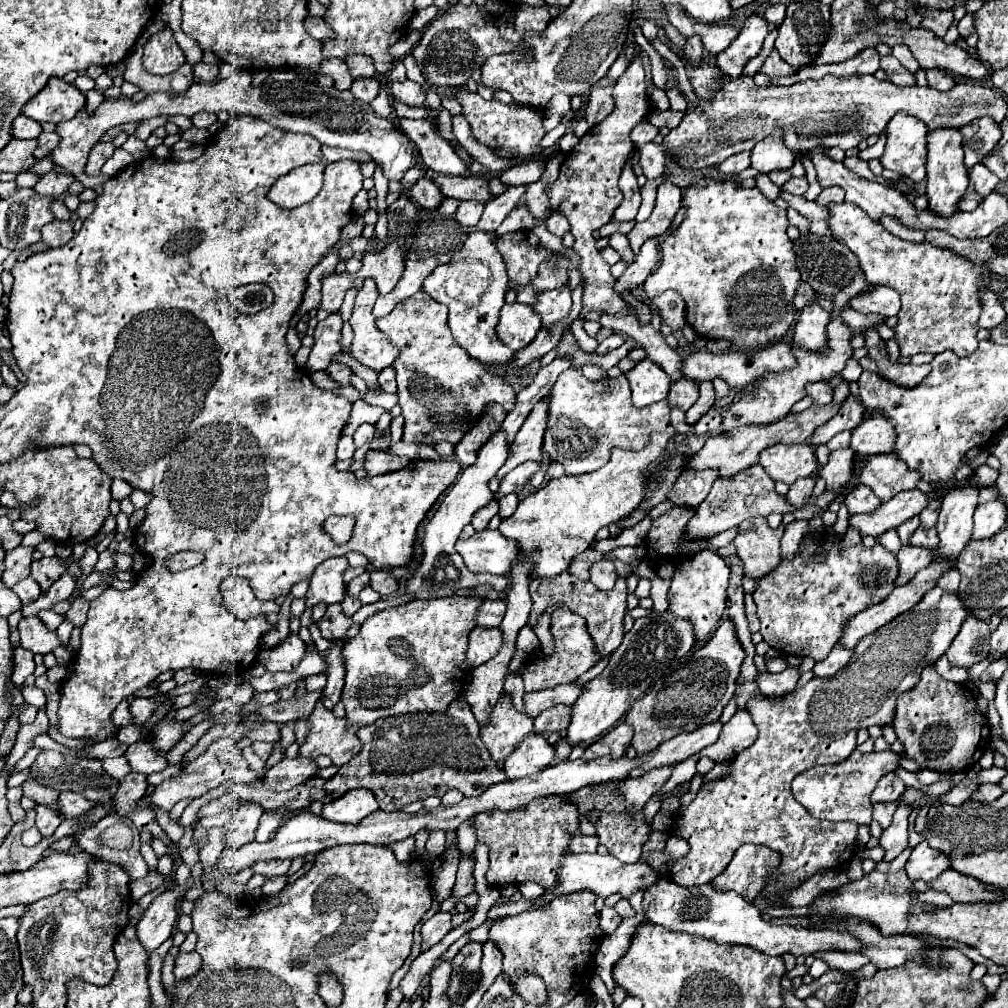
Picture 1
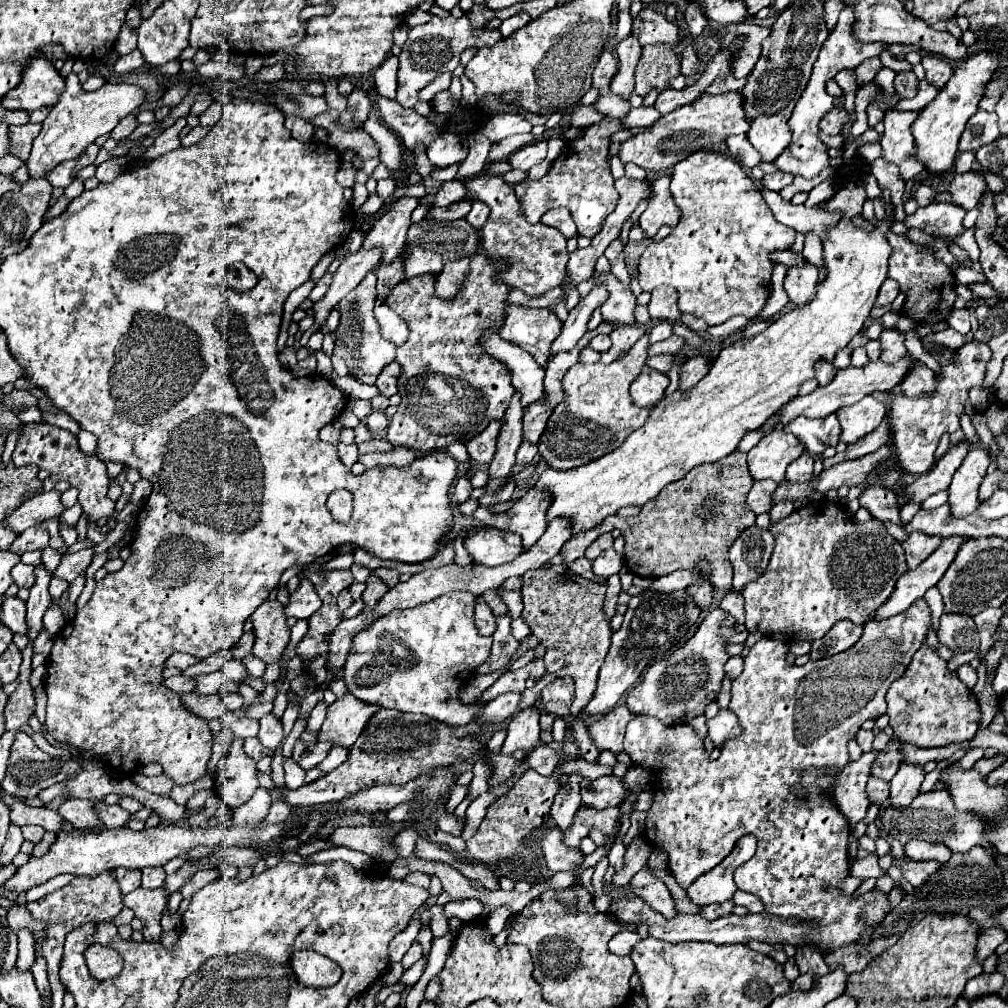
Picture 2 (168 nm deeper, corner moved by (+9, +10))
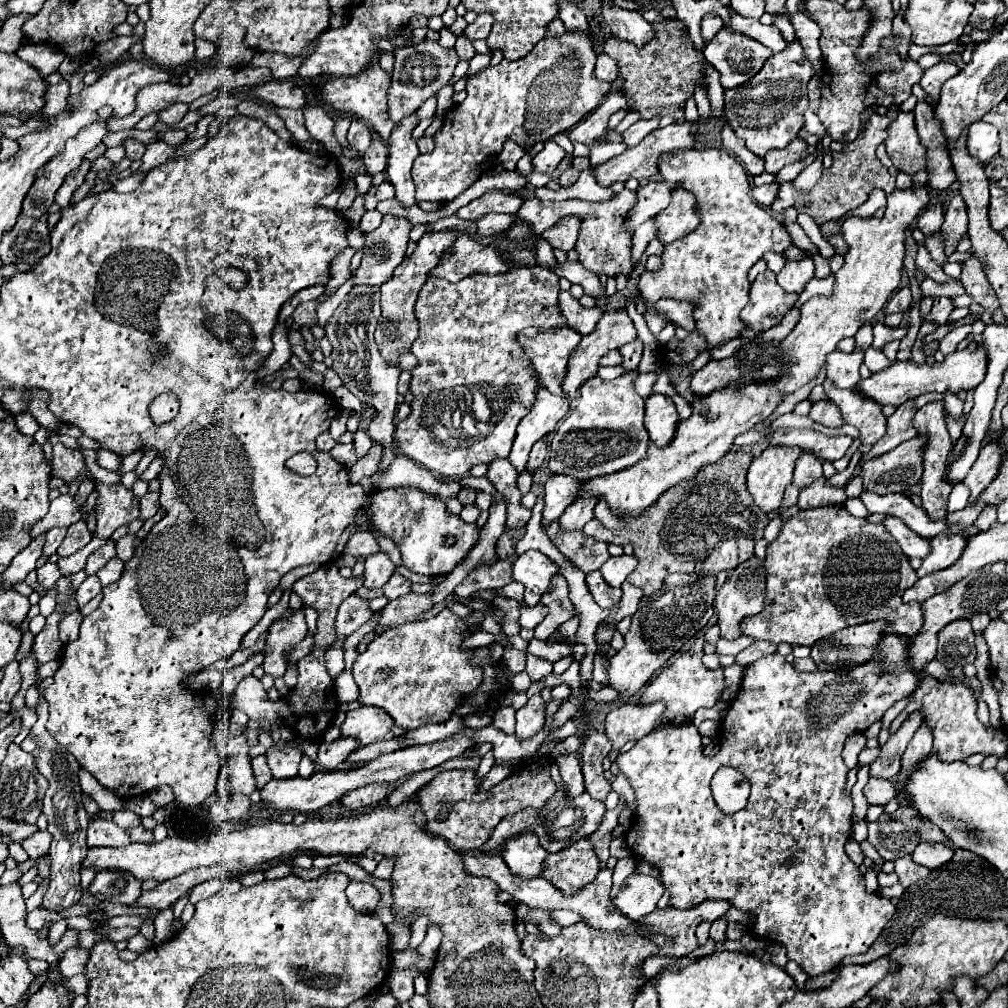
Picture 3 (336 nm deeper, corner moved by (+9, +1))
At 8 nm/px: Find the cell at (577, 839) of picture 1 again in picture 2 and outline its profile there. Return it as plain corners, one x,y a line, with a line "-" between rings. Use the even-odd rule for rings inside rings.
572,774
568,786
560,788
560,792
568,792
568,794
558,794
556,800
554,800
554,804
552,804
552,812
550,812
552,822
562,832
566,832
572,826
574,814
576,814
576,810
580,806
580,788
578,788
580,780
582,780
580,774

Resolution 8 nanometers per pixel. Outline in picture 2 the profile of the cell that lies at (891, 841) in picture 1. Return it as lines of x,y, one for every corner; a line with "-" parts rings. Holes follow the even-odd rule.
902,762
896,776
890,780
890,808
892,810
906,808
906,804
910,804
914,796
918,796
922,780
924,780
922,766

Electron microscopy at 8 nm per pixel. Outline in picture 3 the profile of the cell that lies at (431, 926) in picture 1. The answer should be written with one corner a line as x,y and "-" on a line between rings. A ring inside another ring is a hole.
400,969
400,971
394,971
392,977
390,977
390,993
396,997
398,1005
402,1005
404,1001
408,1001
412,995
414,995
414,979
418,977
420,973
418,971
406,971
406,969

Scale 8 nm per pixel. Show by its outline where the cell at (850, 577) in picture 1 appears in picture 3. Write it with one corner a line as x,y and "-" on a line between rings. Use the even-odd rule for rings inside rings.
828,505
818,509
800,509
784,525
776,541
766,549
766,609
758,617
748,617
742,623
744,635
754,639
766,639
772,643
808,645
820,637
828,637
844,627
860,625
866,621
888,621
888,631
914,637
922,627
922,611
918,603
904,603
902,593
918,581
916,571
910,567
908,557
900,545
886,531
882,523
870,523
866,519
852,517
844,505

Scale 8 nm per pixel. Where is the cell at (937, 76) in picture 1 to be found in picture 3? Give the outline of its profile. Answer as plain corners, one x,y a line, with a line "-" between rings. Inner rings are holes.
940,61
938,65
934,65
934,67
926,69
926,73
924,73
922,81
920,81
920,87
922,87
922,89
924,89
932,99
938,99
942,83
944,83
944,81
948,81
950,77
958,75
958,71
960,71
960,69
956,67
956,63

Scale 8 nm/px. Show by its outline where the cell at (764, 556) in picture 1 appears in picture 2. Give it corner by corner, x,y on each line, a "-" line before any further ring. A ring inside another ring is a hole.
756,524
740,532
728,550
728,558
734,568
734,590
742,590
750,580
756,580
766,570
772,550
772,532
758,528

